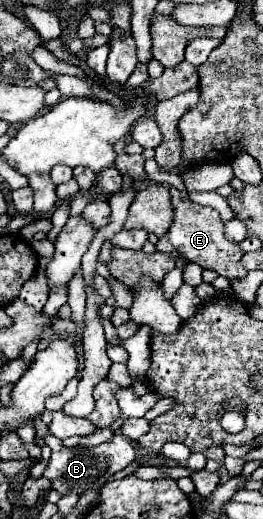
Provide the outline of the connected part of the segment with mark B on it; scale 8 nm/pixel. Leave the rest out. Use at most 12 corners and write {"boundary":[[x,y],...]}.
{"boundary":[[121,432],[101,446],[61,448],[43,478],[81,496],[135,460]]}

